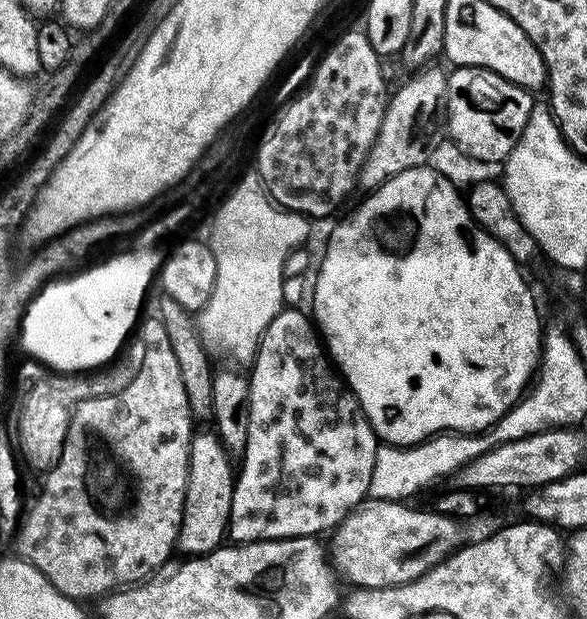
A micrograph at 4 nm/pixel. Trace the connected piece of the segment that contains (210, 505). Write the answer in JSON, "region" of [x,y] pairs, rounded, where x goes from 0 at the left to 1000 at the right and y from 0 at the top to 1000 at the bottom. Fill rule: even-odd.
{"region":[[[366,696],[336,698],[327,708],[320,737],[320,772],[313,838],[307,847],[305,892],[313,897],[361,893],[383,879],[388,859],[388,834],[402,785],[397,740],[378,722],[375,704]],[[397,751],[397,758],[395,758]]]}

